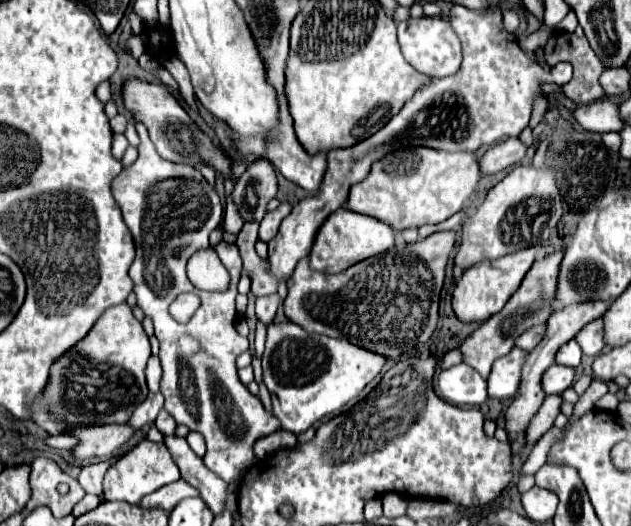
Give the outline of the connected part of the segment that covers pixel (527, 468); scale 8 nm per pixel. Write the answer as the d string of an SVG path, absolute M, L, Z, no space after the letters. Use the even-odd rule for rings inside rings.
M553 426L533 447L521 468L521 475L534 475L547 461L551 446L564 435L564 428Z

